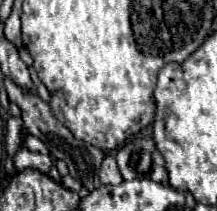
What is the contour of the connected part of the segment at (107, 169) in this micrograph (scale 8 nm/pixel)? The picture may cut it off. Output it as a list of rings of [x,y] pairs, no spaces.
[[[106,156],[104,158],[102,168],[100,168],[100,182],[102,184],[120,184],[122,182],[122,176],[118,172],[114,156]]]

